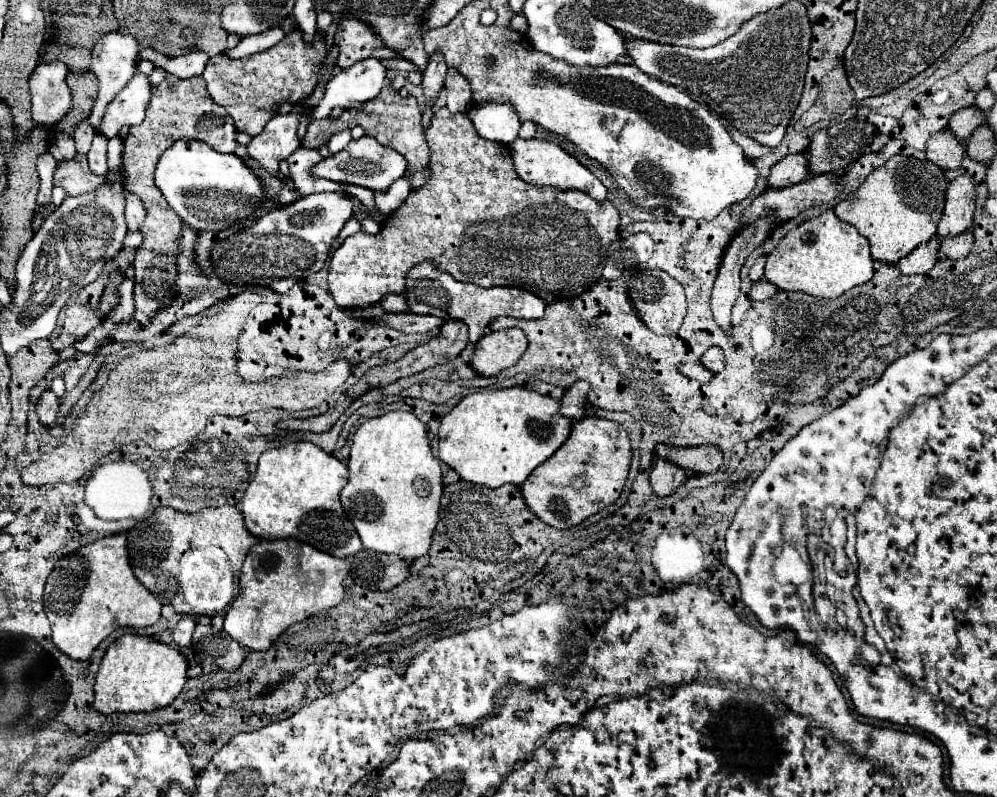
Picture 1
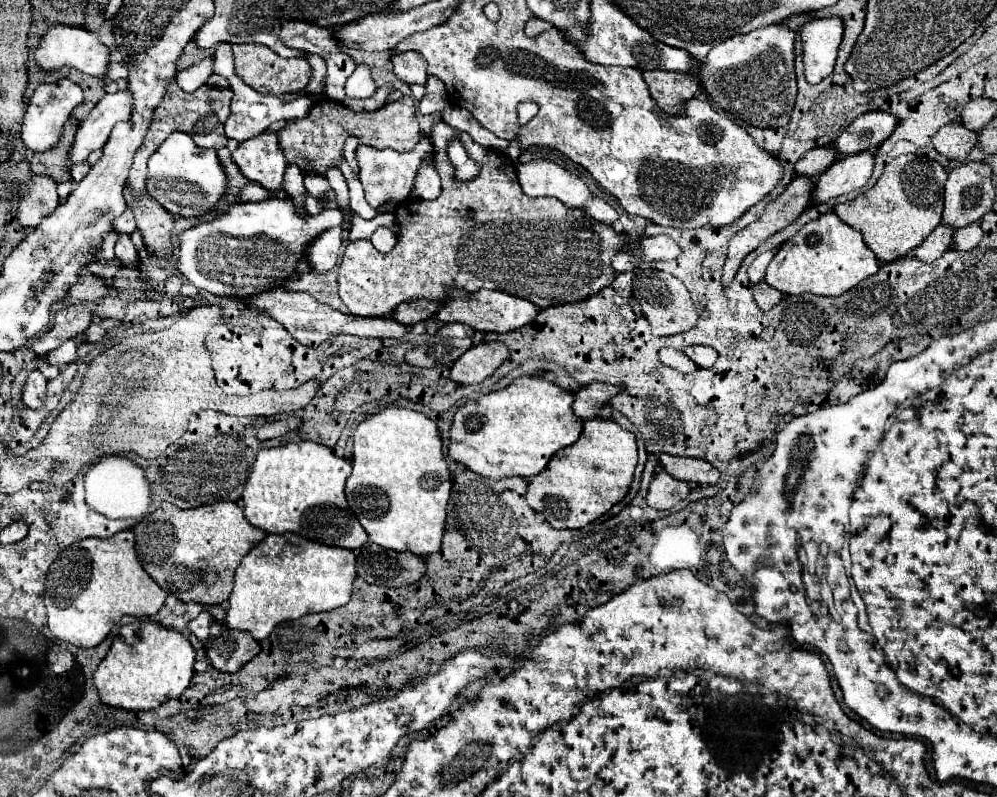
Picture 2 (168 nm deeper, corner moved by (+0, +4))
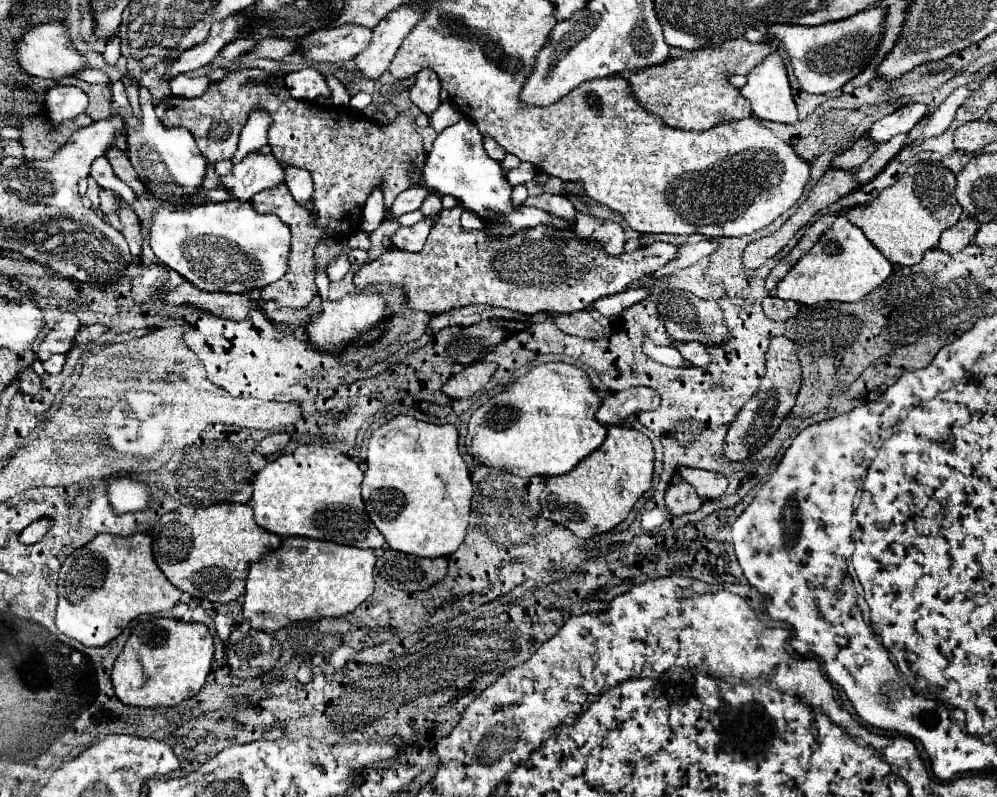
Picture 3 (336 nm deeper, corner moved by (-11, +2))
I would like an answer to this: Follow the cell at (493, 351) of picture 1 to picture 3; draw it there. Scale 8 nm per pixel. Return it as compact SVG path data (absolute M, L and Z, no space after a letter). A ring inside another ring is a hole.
M474 363L474 365L468 365L462 373L450 377L444 383L442 391L450 399L472 397L474 393L478 393L490 381L490 377L494 375L494 371L496 371L494 363Z

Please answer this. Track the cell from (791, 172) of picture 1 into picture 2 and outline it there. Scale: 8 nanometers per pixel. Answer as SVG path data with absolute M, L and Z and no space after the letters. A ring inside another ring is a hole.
M831 147L811 149L811 151L807 151L807 155L803 155L803 159L799 159L799 163L795 163L795 175L813 179L813 177L821 175L835 159L837 159L837 153Z

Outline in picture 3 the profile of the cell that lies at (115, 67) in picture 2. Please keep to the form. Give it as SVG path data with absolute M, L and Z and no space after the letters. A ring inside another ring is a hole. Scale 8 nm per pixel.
M84 68L73 76L92 84L109 83L109 78L104 72L92 68Z

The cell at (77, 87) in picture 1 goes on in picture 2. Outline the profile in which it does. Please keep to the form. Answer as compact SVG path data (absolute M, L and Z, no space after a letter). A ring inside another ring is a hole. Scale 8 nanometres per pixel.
M71 69L69 79L73 83L77 83L83 89L83 93L85 93L85 101L81 103L81 117L85 117L97 105L97 101L105 95L105 89L103 89L105 81L89 77L89 75L83 75L81 71L75 71L75 69Z

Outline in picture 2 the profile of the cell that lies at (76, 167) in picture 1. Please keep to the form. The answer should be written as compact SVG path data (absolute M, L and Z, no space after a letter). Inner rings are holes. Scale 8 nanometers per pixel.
M69 119L65 123L63 135L59 139L59 143L45 153L33 153L31 157L31 171L37 175L47 175L51 177L55 183L63 183L63 181L71 181L71 163L67 163L69 159L69 151L71 151L71 143L75 141L75 127L79 125L77 119Z

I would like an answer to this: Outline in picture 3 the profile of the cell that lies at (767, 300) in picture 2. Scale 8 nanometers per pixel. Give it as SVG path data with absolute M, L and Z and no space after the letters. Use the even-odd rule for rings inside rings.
M766 297L762 301L762 309L768 319L772 321L788 321L798 313L798 303L796 301L782 301L778 297Z

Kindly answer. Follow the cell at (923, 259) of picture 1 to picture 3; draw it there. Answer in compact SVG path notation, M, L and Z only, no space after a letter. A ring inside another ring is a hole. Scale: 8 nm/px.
M962 215L954 227L950 227L942 233L938 249L946 251L946 253L958 253L962 247L966 247L974 241L976 231L978 231L978 221L974 221L970 215Z

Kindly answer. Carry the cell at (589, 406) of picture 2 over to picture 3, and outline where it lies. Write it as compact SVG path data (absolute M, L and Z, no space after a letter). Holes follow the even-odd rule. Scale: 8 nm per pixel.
M632 387L604 397L596 419L602 425L622 425L632 415L660 407L660 395L650 387Z

